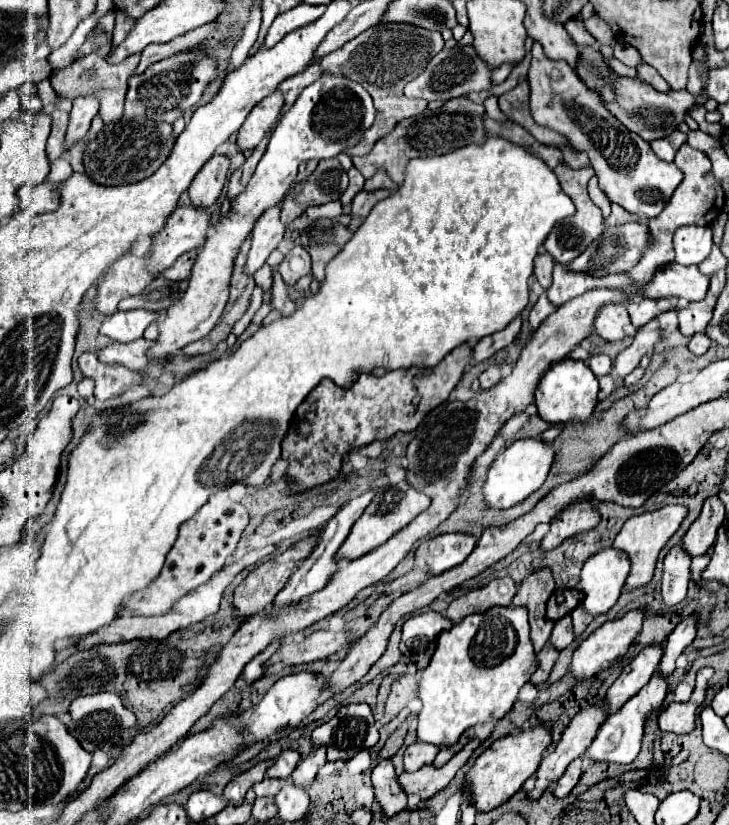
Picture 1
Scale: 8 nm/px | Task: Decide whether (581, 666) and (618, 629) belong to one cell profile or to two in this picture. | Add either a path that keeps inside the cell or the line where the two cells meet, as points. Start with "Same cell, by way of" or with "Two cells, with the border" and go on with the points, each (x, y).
Same cell, by way of (596, 656)

